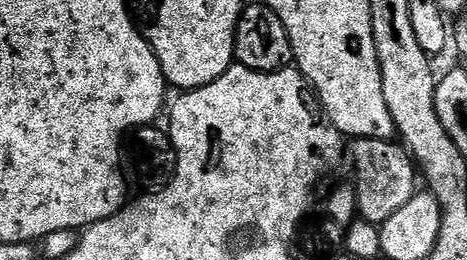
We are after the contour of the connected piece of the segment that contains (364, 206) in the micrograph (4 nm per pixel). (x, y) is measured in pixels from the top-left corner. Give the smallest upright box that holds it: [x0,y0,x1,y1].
[351,139,417,225]

